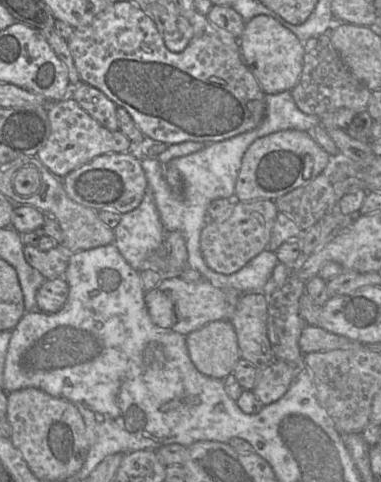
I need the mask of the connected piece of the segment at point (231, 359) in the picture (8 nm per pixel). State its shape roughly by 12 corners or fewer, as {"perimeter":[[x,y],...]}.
{"perimeter":[[217,320],[186,336],[190,359],[224,380],[241,359],[236,331]]}

